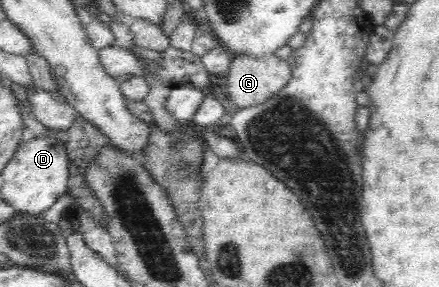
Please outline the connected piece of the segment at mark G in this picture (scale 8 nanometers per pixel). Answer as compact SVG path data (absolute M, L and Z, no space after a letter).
M235 55L229 70L225 74L224 83L221 87L227 95L227 100L230 102L231 108L228 111L233 112L234 110L263 104L265 100L269 100L284 86L287 86L291 75L290 64L276 55L258 59L249 55Z

